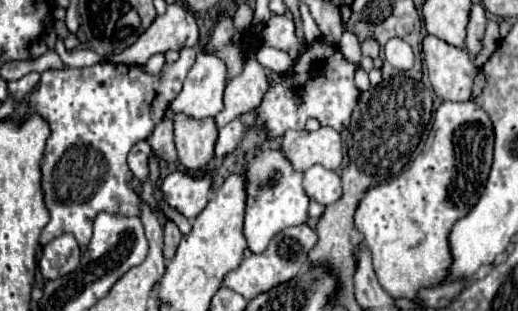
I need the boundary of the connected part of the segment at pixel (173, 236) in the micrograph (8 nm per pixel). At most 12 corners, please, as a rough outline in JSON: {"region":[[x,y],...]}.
{"region":[[172,221],[164,225],[164,259],[176,255],[180,229]]}

